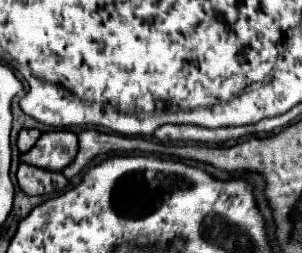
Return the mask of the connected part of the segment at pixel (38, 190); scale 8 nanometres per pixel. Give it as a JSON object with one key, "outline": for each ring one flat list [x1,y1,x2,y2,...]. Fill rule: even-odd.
{"outline":[[21,163,17,169,17,183,27,195,55,195,61,193,69,181,63,173]]}

